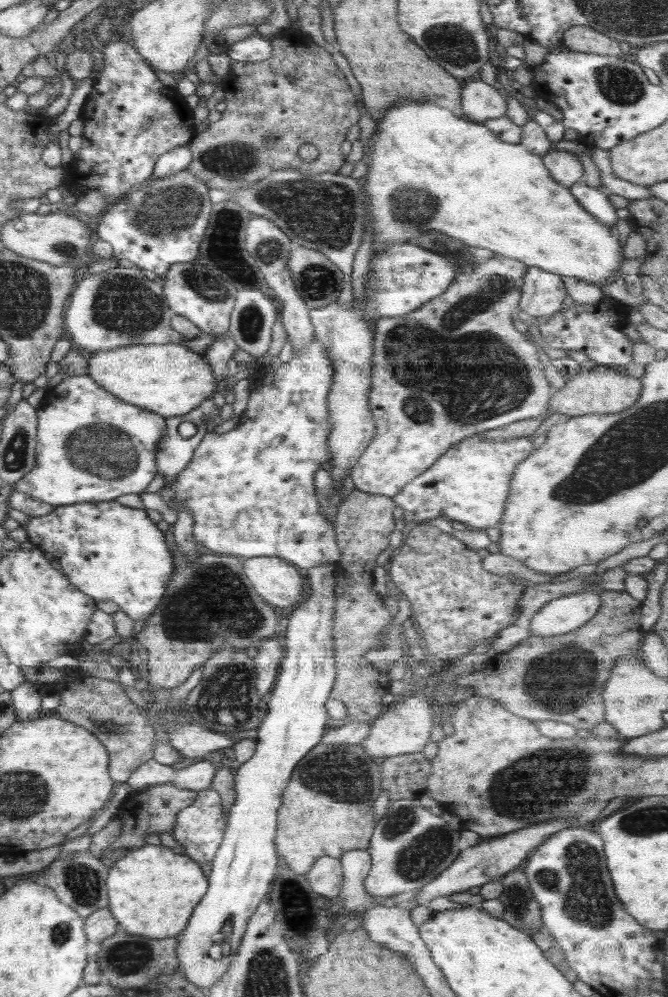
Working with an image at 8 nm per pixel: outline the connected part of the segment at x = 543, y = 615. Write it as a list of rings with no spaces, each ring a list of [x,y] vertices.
[[[600,590],[574,592],[542,606],[528,622],[530,636],[558,636],[583,627],[600,608]]]

